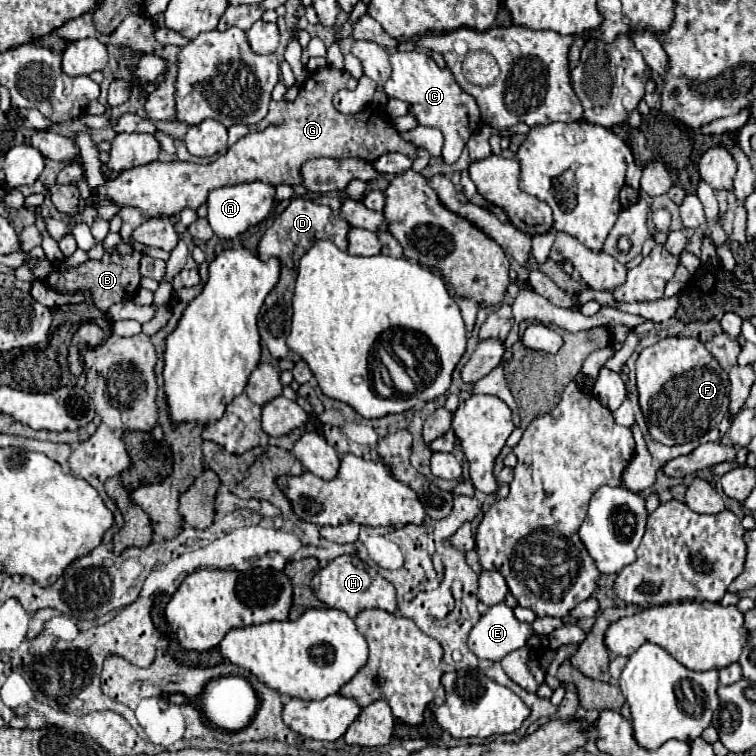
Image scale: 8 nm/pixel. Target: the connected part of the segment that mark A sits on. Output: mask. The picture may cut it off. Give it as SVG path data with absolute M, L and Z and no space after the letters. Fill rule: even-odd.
M260 180L212 190L208 196L208 222L214 230L214 234L220 240L234 240L236 236L246 232L250 226L256 226L258 222L262 222L272 210L274 194L276 194L276 188L272 184L264 184Z

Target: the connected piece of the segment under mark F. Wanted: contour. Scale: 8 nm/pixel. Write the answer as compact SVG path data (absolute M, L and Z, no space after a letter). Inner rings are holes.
M666 338L644 348L636 360L636 388L652 440L666 446L702 438L728 414L728 374L694 338Z

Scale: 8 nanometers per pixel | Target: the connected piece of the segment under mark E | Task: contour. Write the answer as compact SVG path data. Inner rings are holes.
M504 602L488 608L486 614L468 632L468 648L482 660L502 660L512 650L526 646L532 636L532 628L526 622L516 620L512 608Z

